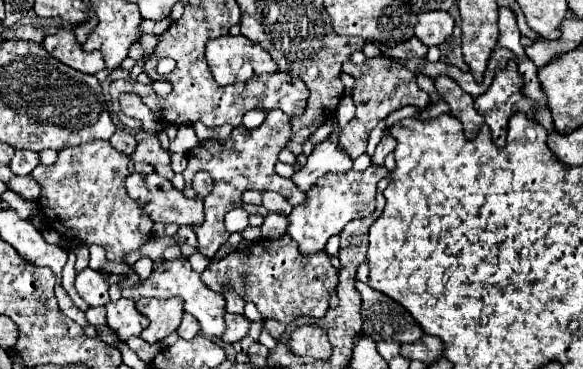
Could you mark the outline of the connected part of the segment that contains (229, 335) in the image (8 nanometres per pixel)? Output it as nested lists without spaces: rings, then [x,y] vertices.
[[[226,314],[224,324],[226,324],[226,330],[224,330],[224,336],[220,336],[220,340],[226,342],[226,344],[234,344],[234,342],[238,342],[238,340],[242,340],[246,336],[250,320],[246,320],[244,316]]]

